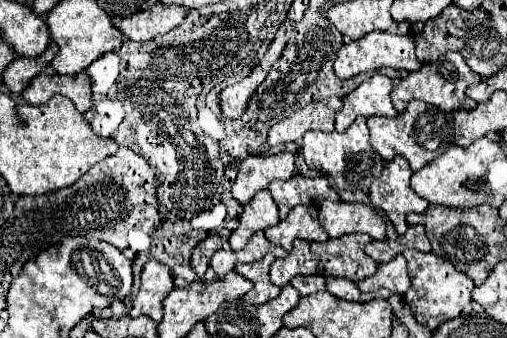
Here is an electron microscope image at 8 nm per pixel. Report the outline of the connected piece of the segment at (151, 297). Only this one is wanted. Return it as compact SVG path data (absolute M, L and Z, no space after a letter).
M150 260L142 270L140 292L136 294L128 314L132 318L146 314L154 322L160 322L162 320L162 300L170 294L172 288L174 284L172 284L170 268L156 260Z

